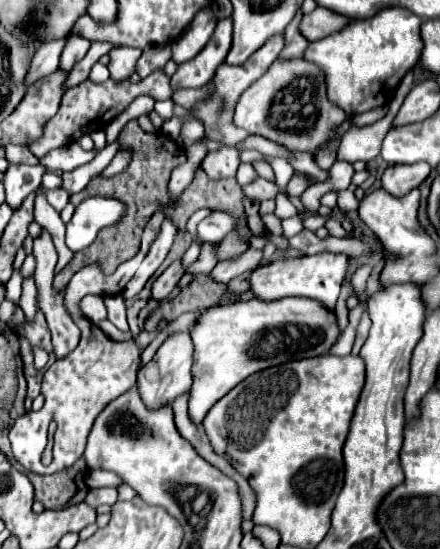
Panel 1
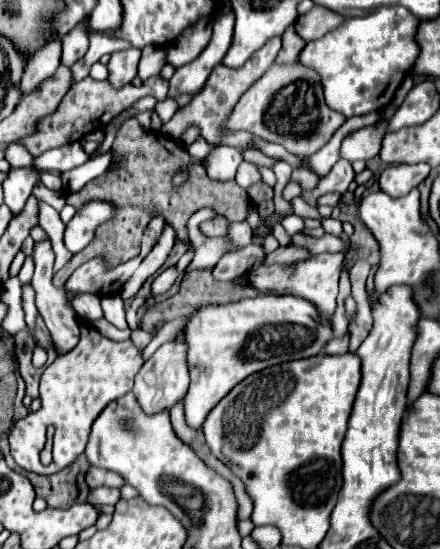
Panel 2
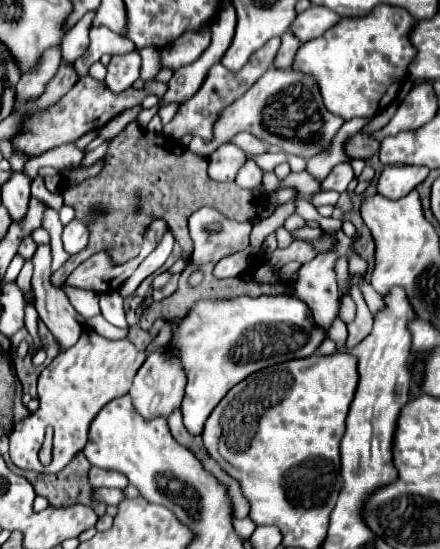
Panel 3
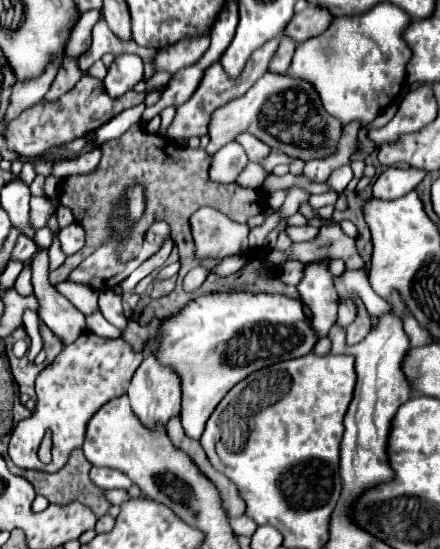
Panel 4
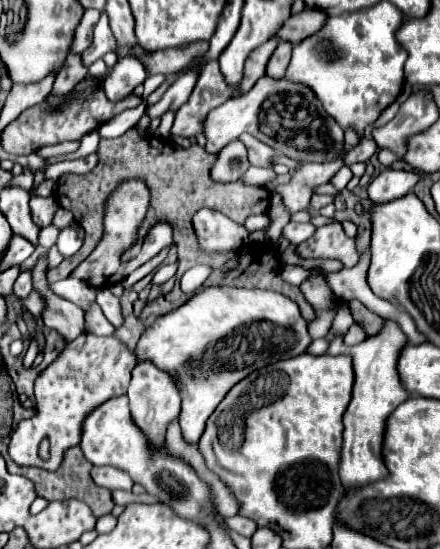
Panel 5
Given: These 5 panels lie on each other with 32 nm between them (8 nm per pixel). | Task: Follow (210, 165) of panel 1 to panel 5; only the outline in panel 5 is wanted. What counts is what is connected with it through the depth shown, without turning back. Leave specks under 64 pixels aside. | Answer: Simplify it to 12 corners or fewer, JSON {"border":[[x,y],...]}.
{"border":[[234,140],[216,154],[210,176],[236,182],[248,168],[246,148]]}

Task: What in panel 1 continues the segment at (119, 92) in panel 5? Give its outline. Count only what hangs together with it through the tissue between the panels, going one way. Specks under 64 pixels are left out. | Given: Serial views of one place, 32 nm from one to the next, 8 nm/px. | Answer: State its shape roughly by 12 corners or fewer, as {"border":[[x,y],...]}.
{"border":[[112,48],[110,78],[126,80],[134,72],[142,50]]}

